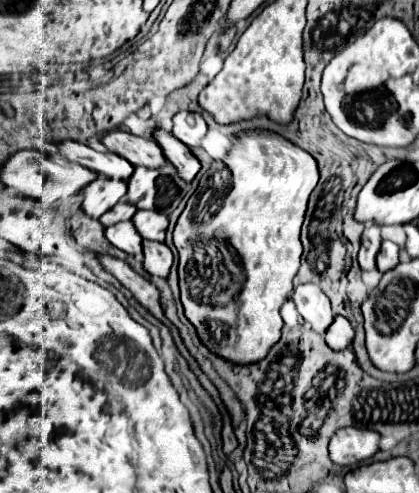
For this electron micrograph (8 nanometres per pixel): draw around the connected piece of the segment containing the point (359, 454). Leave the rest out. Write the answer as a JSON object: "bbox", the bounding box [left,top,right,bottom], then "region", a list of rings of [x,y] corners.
{"bbox":[328,427,380,465],"region":[[[362,427],[338,429],[328,445],[330,459],[336,465],[356,465],[370,459],[378,451],[380,435]]]}

